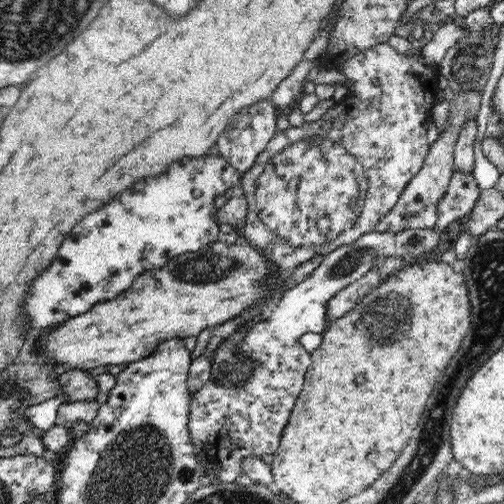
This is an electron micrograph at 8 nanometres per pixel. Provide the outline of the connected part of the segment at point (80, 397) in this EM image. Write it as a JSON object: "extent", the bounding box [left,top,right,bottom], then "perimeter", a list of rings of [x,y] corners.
{"extent":[56,369,98,403],"perimeter":[[[70,369],[57,374],[56,378],[62,383],[62,392],[57,395],[67,394],[68,400],[63,403],[74,401],[94,400],[98,394],[98,382],[89,370]]]}

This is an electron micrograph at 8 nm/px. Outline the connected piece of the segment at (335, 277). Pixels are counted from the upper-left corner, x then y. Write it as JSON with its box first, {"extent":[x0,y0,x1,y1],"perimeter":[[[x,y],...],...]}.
{"extent":[188,227,440,483],"perimeter":[[[436,227],[421,229],[405,228],[395,233],[392,233],[392,231],[382,231],[378,233],[378,231],[376,230],[372,232],[367,232],[366,234],[363,234],[360,239],[351,242],[350,244],[335,248],[331,253],[328,253],[326,256],[324,256],[323,261],[309,277],[307,277],[302,282],[296,284],[294,287],[284,291],[280,299],[279,305],[271,312],[270,316],[266,318],[266,320],[262,320],[260,323],[257,323],[252,329],[248,330],[248,332],[246,332],[244,336],[240,337],[238,339],[238,344],[236,344],[236,348],[234,348],[234,351],[236,351],[236,357],[246,357],[246,359],[252,359],[252,363],[254,363],[254,368],[252,368],[252,370],[249,370],[250,376],[248,376],[248,378],[246,378],[246,380],[244,380],[244,382],[242,382],[240,386],[236,386],[236,388],[228,388],[227,386],[221,384],[221,380],[217,380],[216,378],[216,380],[210,380],[207,385],[201,388],[197,393],[190,394],[190,418],[188,418],[188,433],[190,433],[190,437],[192,437],[192,445],[194,445],[194,455],[196,455],[196,460],[198,460],[197,452],[203,450],[203,452],[205,452],[205,456],[207,456],[207,460],[209,461],[209,466],[213,467],[213,470],[217,472],[217,476],[219,476],[221,481],[224,483],[231,483],[235,482],[236,478],[238,478],[238,476],[240,476],[240,474],[242,473],[242,459],[245,459],[246,457],[261,457],[264,454],[274,454],[276,452],[276,449],[278,448],[281,439],[281,434],[283,433],[287,420],[290,418],[290,413],[294,408],[298,395],[303,389],[305,374],[307,368],[310,366],[311,363],[311,354],[308,353],[304,349],[304,347],[302,347],[302,345],[300,345],[300,343],[298,342],[300,336],[309,332],[320,334],[326,330],[326,309],[328,300],[330,300],[330,298],[332,298],[339,290],[346,288],[348,284],[352,284],[352,282],[354,282],[355,280],[362,278],[364,274],[368,274],[368,270],[370,270],[371,266],[377,264],[377,261],[375,260],[377,256],[401,256],[402,258],[405,258],[407,263],[412,263],[421,259],[424,254],[432,252],[432,250],[434,250],[434,248],[438,246],[438,242],[440,242],[440,230]]]}

